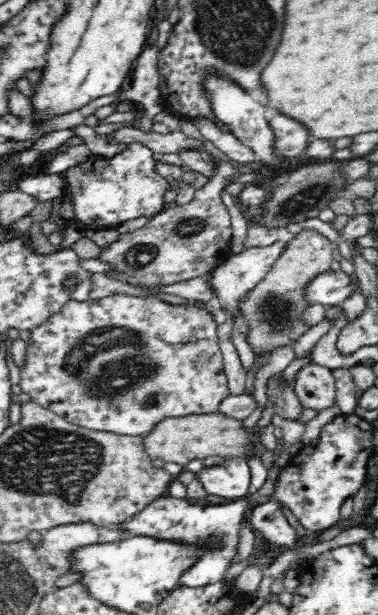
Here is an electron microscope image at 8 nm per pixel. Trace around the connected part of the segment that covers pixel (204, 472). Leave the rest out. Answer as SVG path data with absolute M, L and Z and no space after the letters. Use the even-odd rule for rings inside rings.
M225 458L220 465L204 466L195 473L197 482L210 494L227 499L238 499L248 493L250 470L247 458Z

